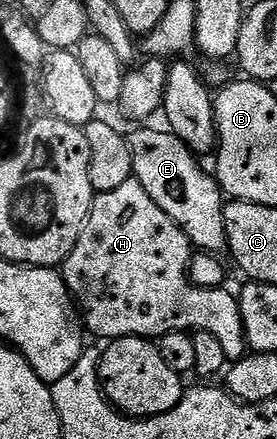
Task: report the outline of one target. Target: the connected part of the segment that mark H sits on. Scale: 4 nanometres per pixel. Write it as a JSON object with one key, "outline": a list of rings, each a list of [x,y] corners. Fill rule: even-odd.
{"outline":[[[138,180],[123,182],[119,190],[96,193],[89,221],[83,226],[79,242],[75,242],[63,265],[65,284],[83,317],[88,335],[102,336],[105,342],[112,342],[124,336],[160,338],[168,332],[206,332],[221,343],[226,361],[244,358],[247,345],[240,299],[234,293],[232,296],[228,287],[200,288],[190,282],[189,261],[194,255],[195,249],[187,234],[183,234],[183,230],[159,210],[151,194],[143,190]]]}

